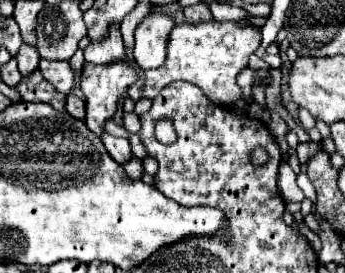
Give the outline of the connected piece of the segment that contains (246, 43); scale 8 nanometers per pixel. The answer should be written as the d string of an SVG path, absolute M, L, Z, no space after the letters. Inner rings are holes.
M206 21L176 25L168 41L168 57L162 67L146 71L144 97L158 97L158 93L172 81L190 81L200 87L214 105L230 105L242 99L242 89L236 83L238 73L248 65L248 57L260 47L262 33L254 25L240 25L236 21Z

